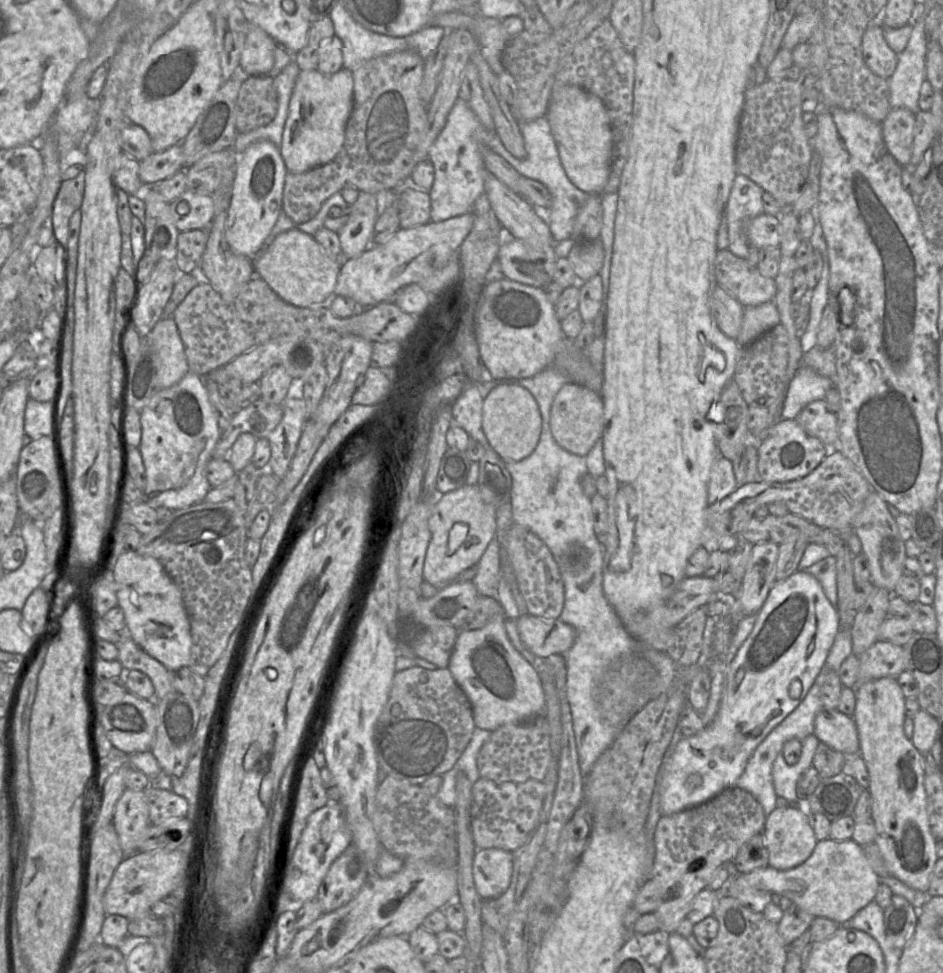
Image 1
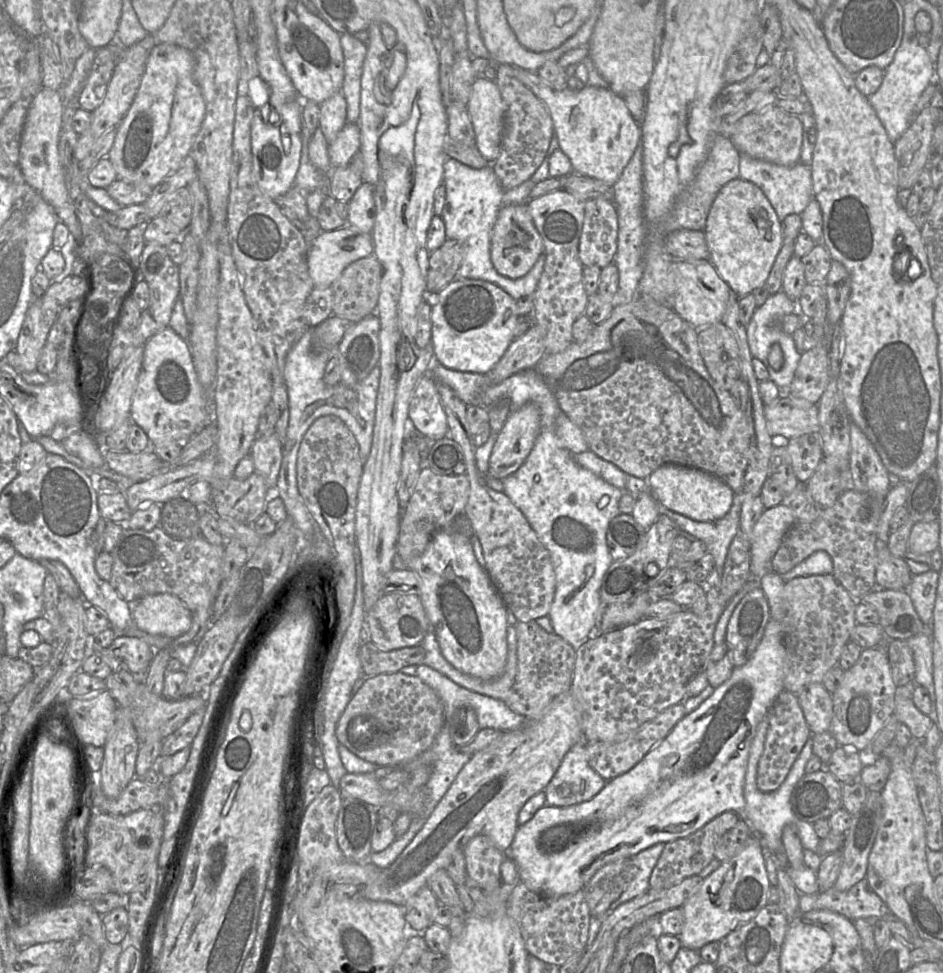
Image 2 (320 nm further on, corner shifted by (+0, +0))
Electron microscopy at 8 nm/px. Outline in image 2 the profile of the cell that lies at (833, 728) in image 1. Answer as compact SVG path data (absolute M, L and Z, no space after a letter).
M822 683L808 685L797 693L797 697L812 735L829 731L833 717L833 699Z

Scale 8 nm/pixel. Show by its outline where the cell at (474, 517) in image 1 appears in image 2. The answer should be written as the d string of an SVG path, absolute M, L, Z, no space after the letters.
M532 402L510 412L497 434L486 476L502 480L515 472L531 452L540 423L539 408Z

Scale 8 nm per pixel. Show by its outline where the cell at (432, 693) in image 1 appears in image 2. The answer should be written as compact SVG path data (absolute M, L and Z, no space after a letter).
M402 673L366 677L338 720L336 737L359 758L379 766L415 758L434 743L445 724L445 708L432 688L419 677Z

